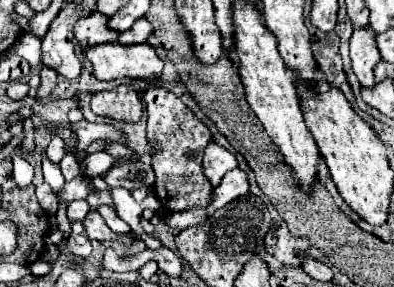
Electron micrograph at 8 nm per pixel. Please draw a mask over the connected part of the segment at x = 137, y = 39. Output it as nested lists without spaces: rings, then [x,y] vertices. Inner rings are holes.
[[[138,18],[130,30],[118,36],[118,42],[120,44],[140,44],[140,42],[146,42],[150,34],[152,34],[150,22],[146,22],[146,18]]]

